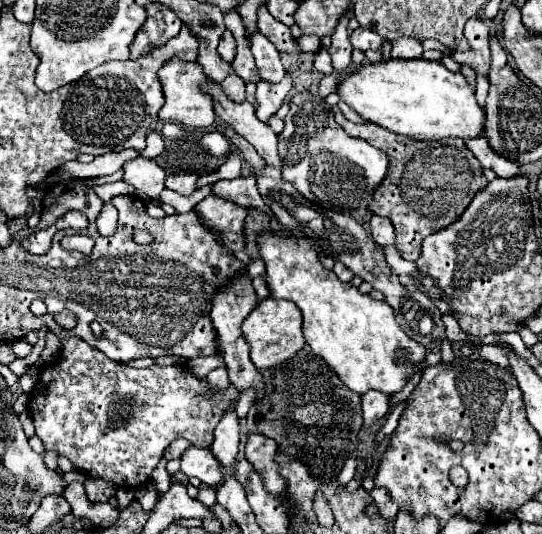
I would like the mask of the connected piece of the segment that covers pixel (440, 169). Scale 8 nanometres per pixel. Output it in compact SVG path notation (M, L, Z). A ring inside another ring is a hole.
M332 107L336 123L344 127L350 137L360 137L370 141L374 147L384 149L390 157L388 177L376 187L374 199L370 203L372 213L388 213L396 229L396 247L402 257L416 261L420 257L420 245L430 233L438 233L452 225L470 205L474 195L488 185L488 179L482 173L480 163L466 149L462 139L440 139L440 141L418 141L392 133L378 125L356 125L344 119L338 107ZM376 203L376 205L374 205Z

